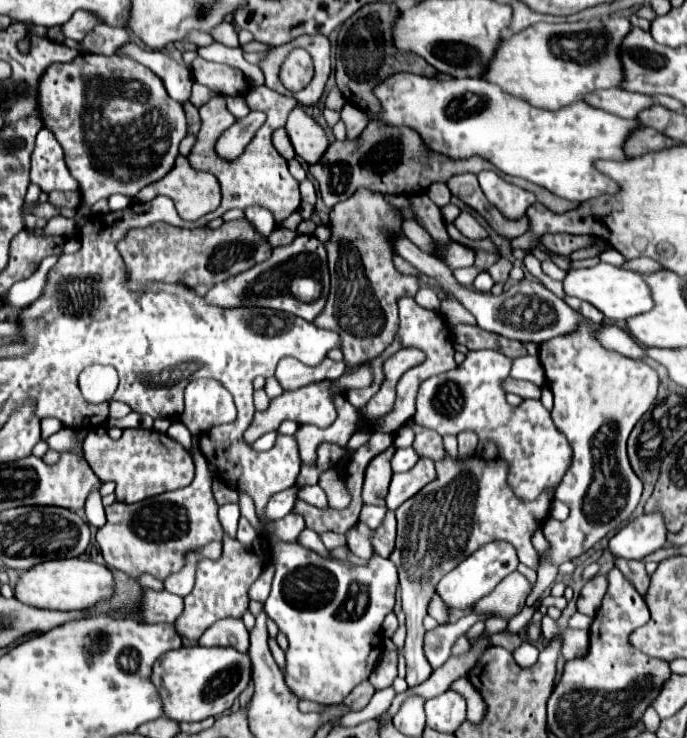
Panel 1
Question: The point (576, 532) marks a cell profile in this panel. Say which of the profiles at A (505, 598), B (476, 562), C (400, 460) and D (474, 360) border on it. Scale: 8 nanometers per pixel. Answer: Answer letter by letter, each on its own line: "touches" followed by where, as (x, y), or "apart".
A: apart
B: apart
C: apart
D: touches (566, 441)

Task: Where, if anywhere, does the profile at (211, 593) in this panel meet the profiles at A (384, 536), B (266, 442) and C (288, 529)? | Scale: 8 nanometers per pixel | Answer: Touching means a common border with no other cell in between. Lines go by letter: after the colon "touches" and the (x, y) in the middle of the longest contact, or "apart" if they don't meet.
A: apart
B: apart
C: apart

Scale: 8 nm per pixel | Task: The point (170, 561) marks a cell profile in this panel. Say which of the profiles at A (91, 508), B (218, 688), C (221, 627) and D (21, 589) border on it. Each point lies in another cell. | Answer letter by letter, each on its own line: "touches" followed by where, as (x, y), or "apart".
A: touches (105, 518)
B: apart
C: apart
D: touches (105, 564)

